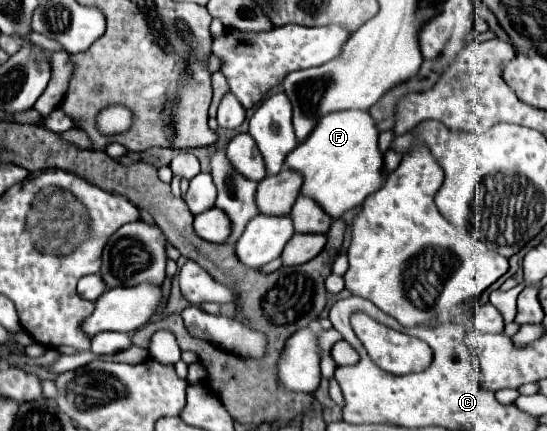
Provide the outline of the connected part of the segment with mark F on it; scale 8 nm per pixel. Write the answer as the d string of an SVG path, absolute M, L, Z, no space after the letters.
M334 111L324 115L314 131L306 137L306 141L302 141L288 157L286 157L286 167L294 169L298 173L302 173L304 177L304 185L302 185L302 195L310 195L314 197L324 209L326 213L330 213L330 217L338 219L342 213L358 207L364 203L364 199L372 193L376 193L384 183L386 183L386 171L384 171L384 155L378 149L378 127L374 123L374 119L370 117L368 111Z

